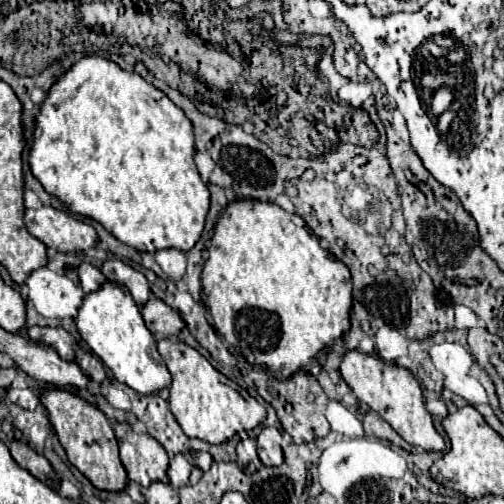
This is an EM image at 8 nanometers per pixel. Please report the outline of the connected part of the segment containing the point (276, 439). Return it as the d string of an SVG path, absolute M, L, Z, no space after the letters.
M265 427L257 439L259 459L267 467L277 467L283 463L283 449L281 449L281 433L275 427Z

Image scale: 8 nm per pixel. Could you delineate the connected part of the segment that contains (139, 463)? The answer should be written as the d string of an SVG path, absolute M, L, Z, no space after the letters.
M115 423L115 437L119 441L121 463L125 465L131 481L141 483L143 487L153 481L169 483L169 455L157 439L147 433L133 433L127 423Z

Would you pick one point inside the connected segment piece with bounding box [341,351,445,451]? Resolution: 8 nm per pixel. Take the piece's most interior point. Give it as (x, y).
(395, 394)

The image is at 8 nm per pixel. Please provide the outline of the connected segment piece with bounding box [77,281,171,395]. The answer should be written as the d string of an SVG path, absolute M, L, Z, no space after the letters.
M107 281L99 291L85 295L77 315L77 329L83 341L95 351L105 367L113 371L119 383L125 383L143 395L157 393L171 385L171 373L157 353L157 341L145 327L141 309L125 285Z

